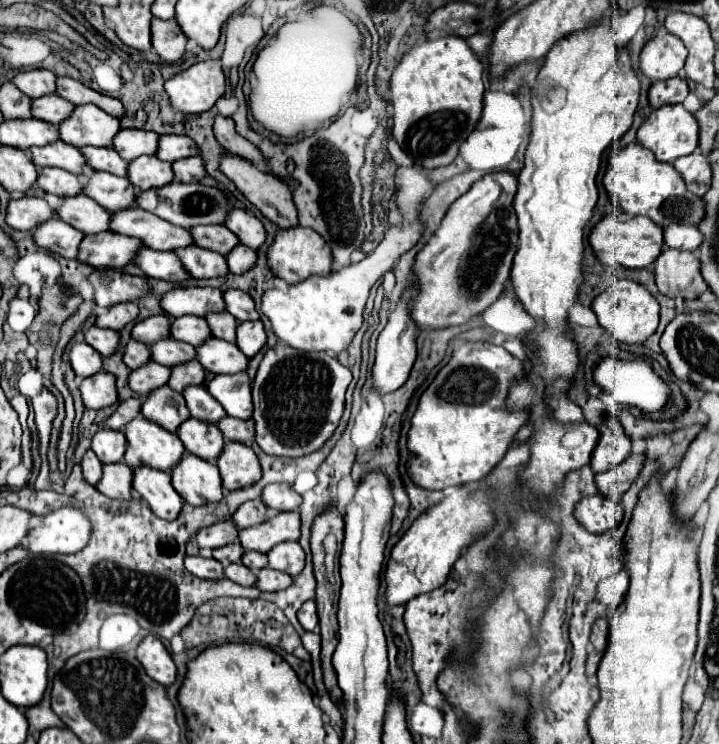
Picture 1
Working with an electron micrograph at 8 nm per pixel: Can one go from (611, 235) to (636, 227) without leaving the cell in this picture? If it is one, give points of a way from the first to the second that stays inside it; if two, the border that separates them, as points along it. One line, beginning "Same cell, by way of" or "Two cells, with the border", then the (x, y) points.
Same cell, by way of (627, 243)

